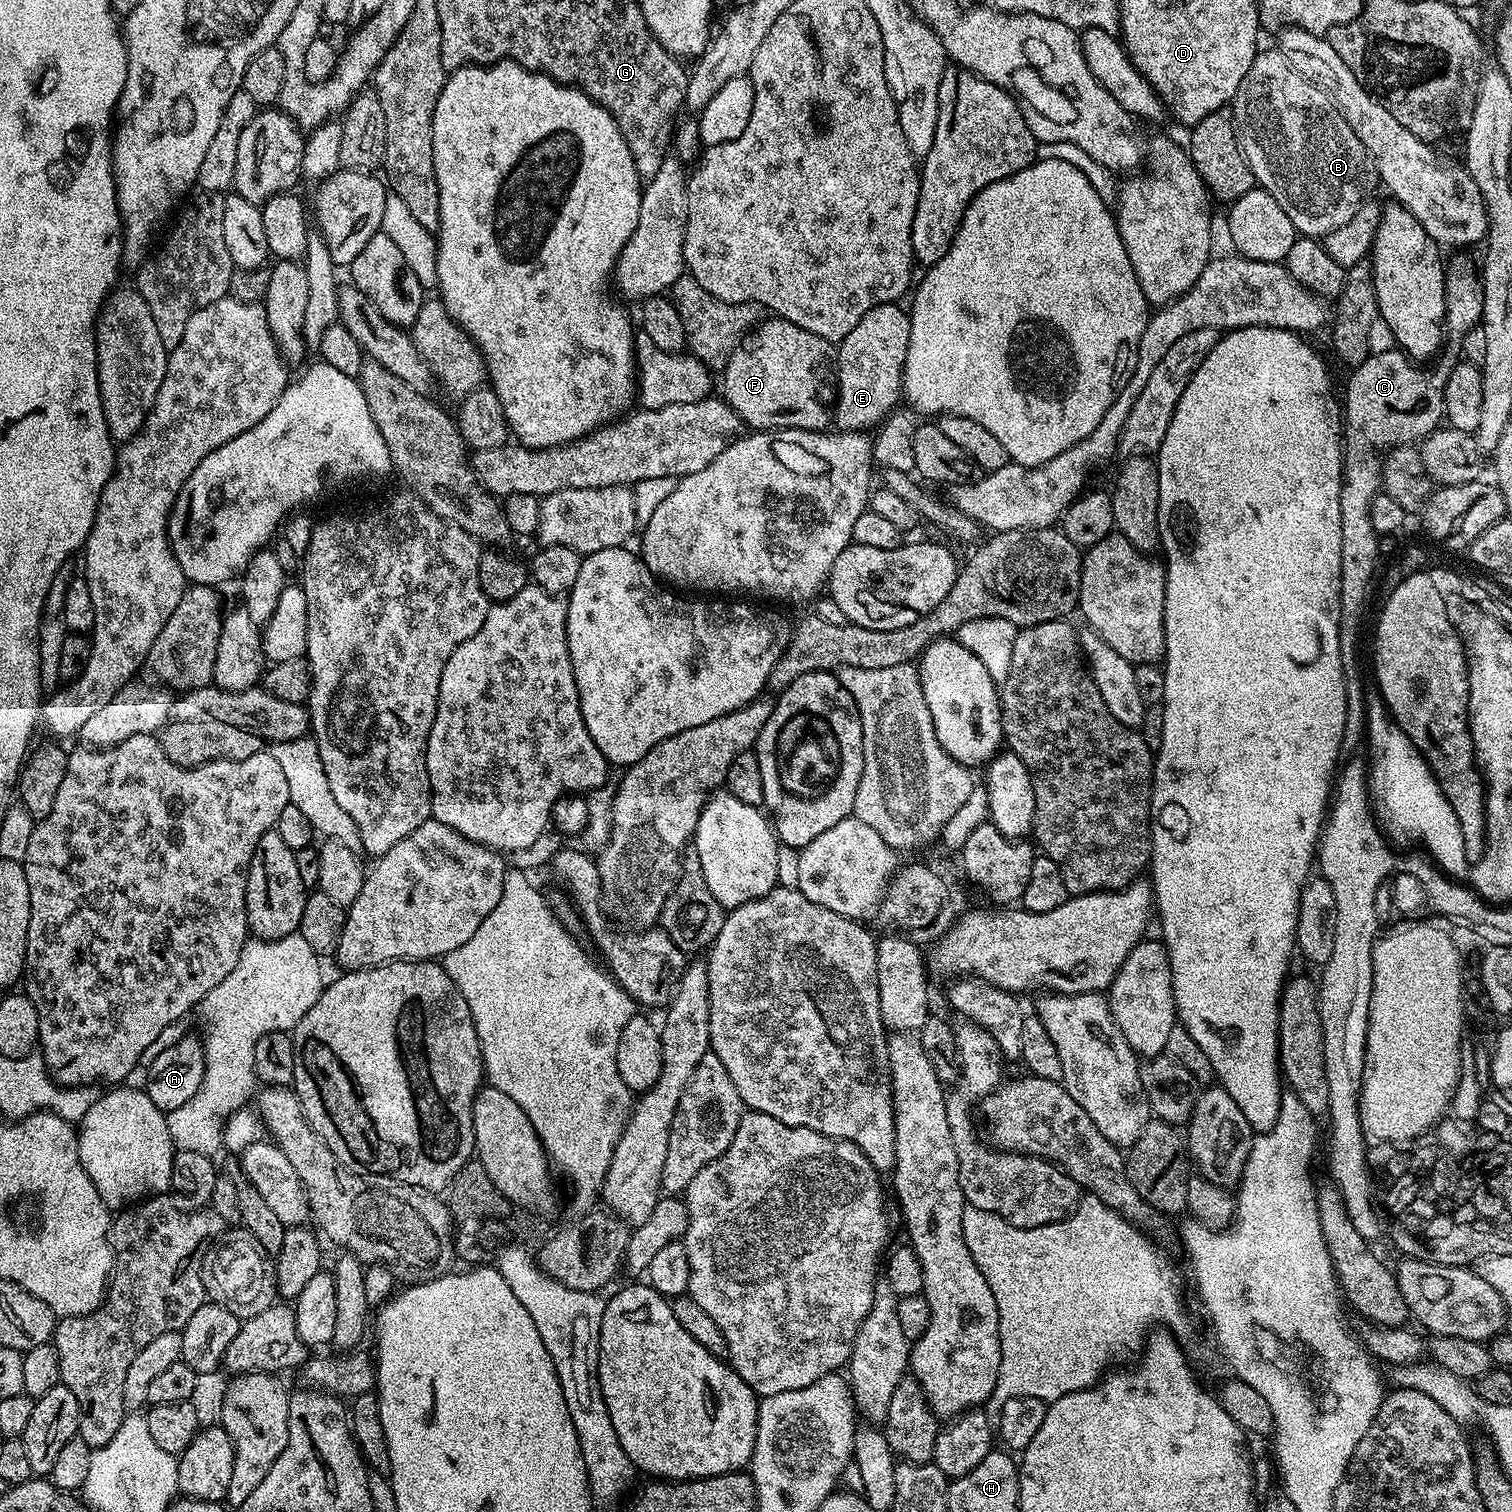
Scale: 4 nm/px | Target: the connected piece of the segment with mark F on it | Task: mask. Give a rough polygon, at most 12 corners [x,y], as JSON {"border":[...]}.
{"border":[[765,318],[722,369],[752,430],[827,429],[833,341]]}

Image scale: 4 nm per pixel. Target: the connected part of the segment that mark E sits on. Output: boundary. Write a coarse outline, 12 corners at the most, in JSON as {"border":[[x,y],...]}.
{"border":[[879,304],[838,344],[834,424],[901,403],[911,315]]}

